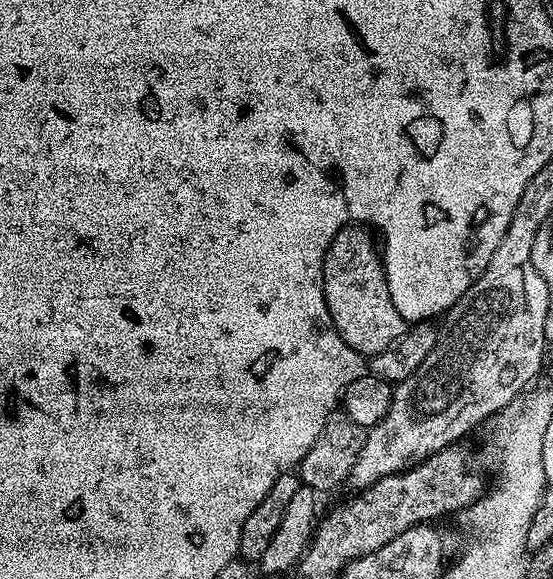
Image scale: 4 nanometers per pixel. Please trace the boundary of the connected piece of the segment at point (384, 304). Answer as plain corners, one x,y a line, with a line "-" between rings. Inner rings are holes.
359,224
343,226
339,230
323,257
320,286
338,335
347,346
364,356
379,354
391,347
409,328
393,304
382,255
369,233
366,227

